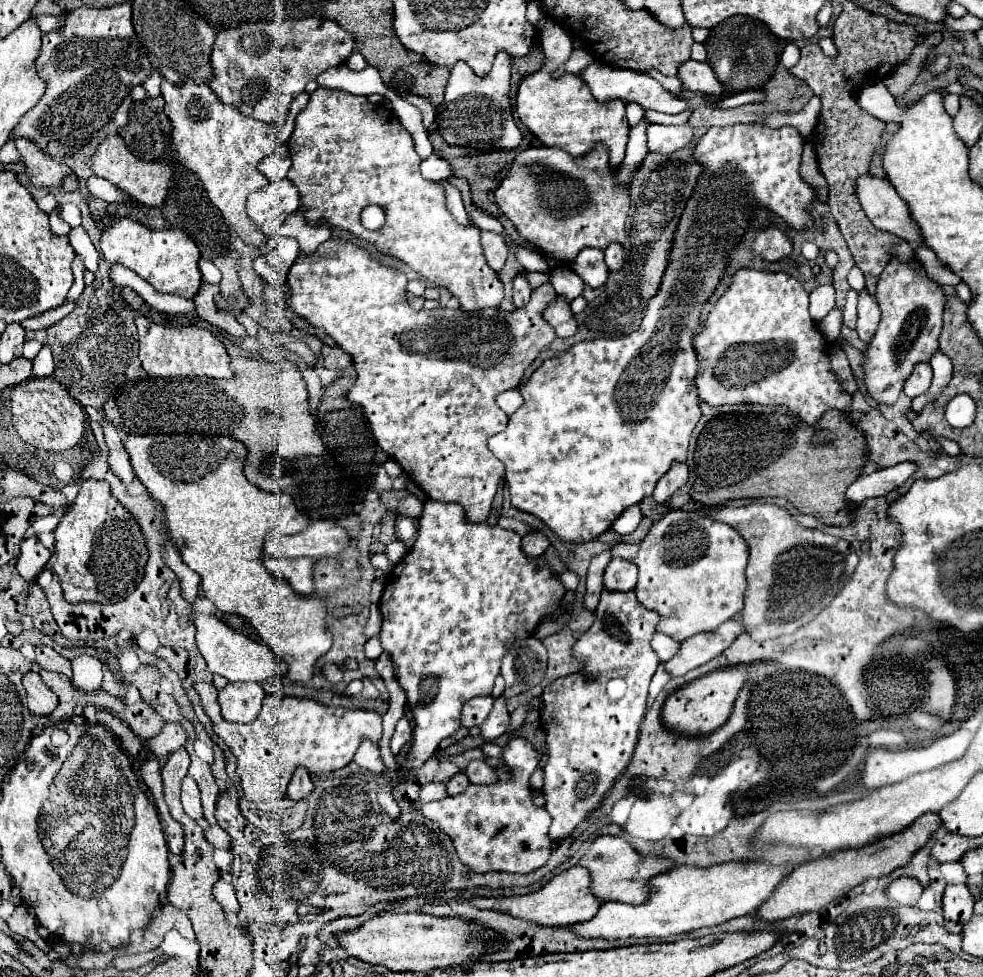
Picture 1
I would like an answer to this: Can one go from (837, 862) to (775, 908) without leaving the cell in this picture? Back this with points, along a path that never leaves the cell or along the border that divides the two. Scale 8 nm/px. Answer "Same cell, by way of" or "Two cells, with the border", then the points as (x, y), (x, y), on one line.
Same cell, by way of (805, 886)

